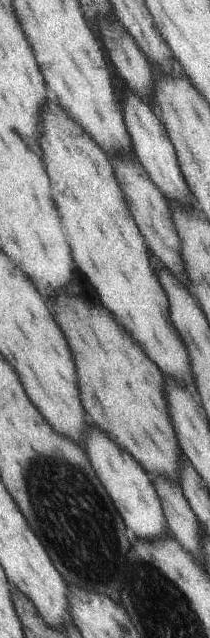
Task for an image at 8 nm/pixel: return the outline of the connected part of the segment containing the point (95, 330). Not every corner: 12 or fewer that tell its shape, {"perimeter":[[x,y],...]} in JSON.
{"perimeter":[[75,291],[49,299],[84,420],[151,479],[181,451],[163,373]]}

